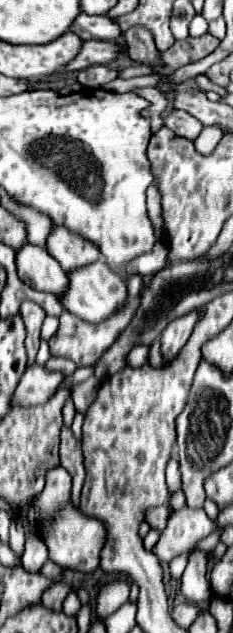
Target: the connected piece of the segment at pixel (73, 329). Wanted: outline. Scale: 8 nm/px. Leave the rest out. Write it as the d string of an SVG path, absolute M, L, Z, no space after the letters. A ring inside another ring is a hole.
M142 292L134 300L128 300L126 306L122 306L122 310L118 310L118 314L114 314L114 318L106 318L106 322L98 322L98 324L84 322L78 316L64 310L60 314L58 332L48 340L52 356L70 358L76 366L94 366L94 362L98 362L98 358L110 348L110 344L116 342L118 334L122 334L122 330L126 330L126 326L134 320L134 312L138 310L140 300L142 300Z

